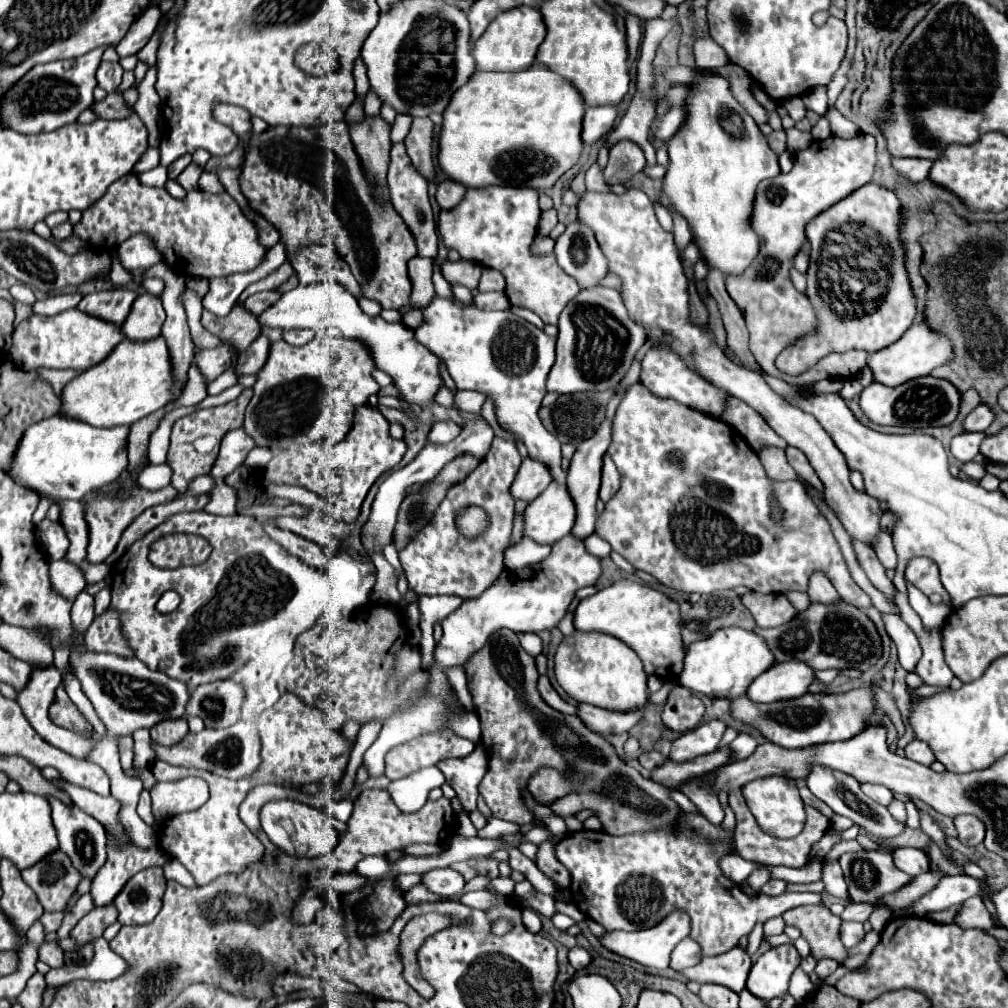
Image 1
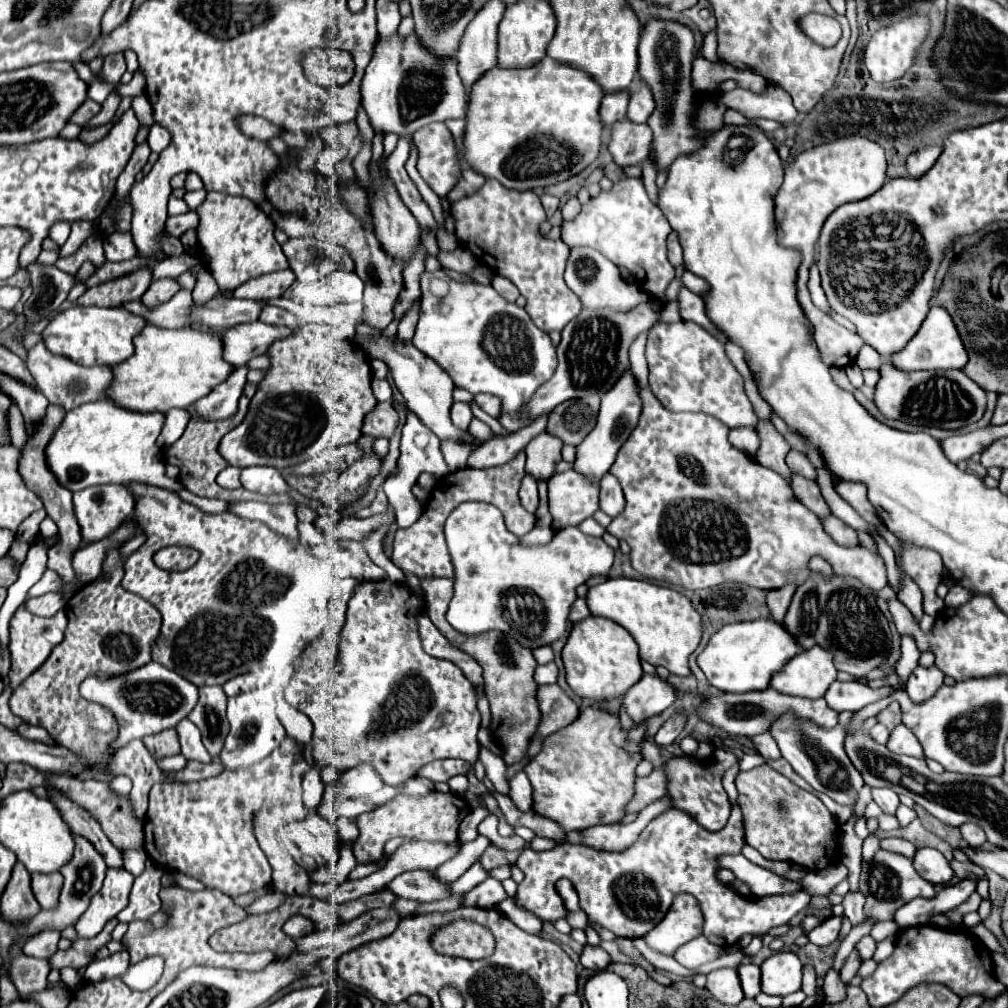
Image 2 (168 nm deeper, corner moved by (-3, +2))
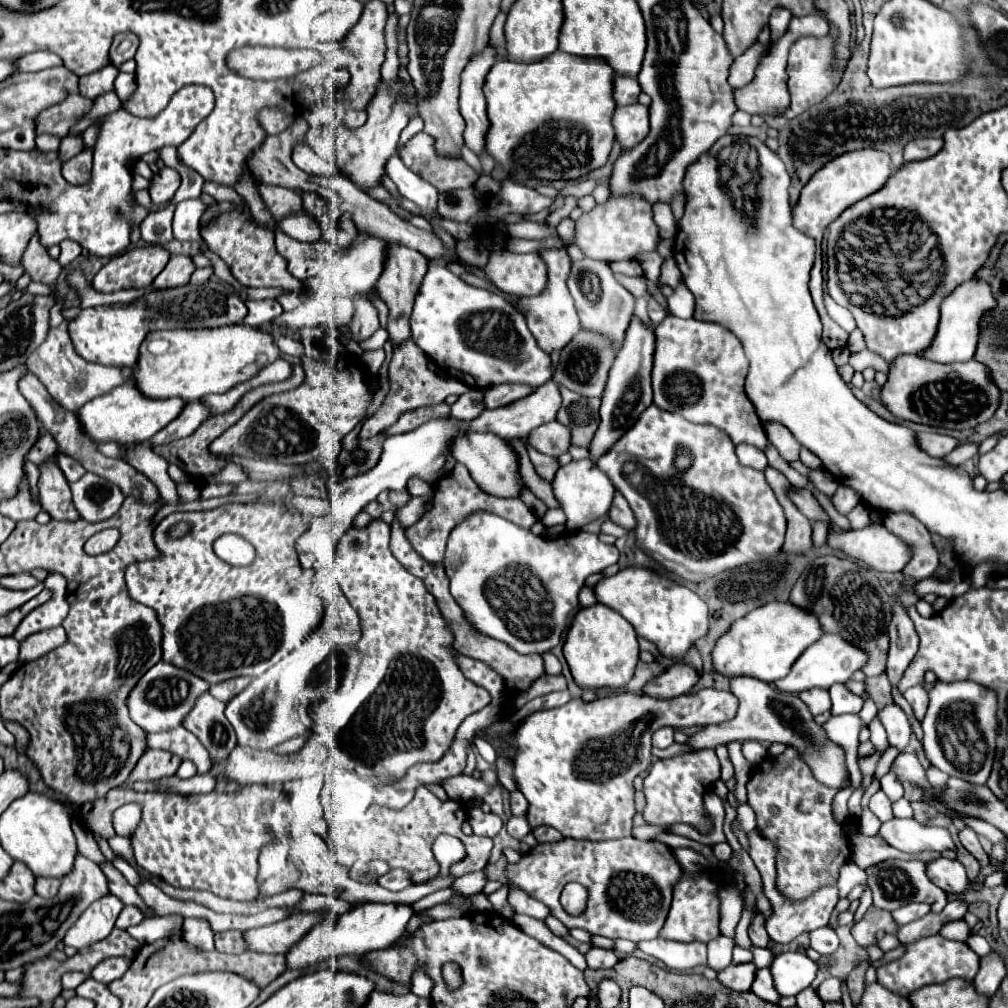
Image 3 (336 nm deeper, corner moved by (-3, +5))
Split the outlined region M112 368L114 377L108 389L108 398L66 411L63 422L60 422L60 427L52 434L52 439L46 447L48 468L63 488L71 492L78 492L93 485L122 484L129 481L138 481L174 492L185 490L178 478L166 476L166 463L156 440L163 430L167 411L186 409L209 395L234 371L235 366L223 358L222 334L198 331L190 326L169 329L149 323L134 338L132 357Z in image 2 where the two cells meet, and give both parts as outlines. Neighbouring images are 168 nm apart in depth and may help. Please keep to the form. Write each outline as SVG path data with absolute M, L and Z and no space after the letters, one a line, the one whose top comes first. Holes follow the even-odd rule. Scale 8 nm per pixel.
M149 323L134 338L132 357L112 368L114 377L108 399L130 411L166 413L186 409L209 395L228 379L235 366L223 358L222 334L198 331L190 326L169 329Z
M108 398L74 407L71 411L66 411L63 422L60 422L60 427L48 442L45 451L48 468L55 474L56 480L59 480L63 488L71 492L78 492L93 485L122 484L129 481L138 481L174 492L185 490L185 486L178 478L166 476L162 450L157 447L156 440L163 430L165 419L165 413L130 411Z

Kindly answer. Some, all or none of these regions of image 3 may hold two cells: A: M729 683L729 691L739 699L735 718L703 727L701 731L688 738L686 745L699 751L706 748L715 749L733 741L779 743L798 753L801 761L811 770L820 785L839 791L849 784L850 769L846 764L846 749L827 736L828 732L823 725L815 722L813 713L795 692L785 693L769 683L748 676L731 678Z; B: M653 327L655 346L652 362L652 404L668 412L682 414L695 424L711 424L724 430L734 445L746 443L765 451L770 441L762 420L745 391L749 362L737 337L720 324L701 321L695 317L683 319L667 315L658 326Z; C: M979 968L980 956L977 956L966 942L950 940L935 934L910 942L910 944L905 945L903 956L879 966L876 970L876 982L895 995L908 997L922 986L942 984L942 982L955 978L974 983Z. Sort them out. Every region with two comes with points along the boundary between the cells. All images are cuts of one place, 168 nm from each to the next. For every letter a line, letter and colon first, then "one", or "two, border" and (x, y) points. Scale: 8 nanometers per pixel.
A: one
B: one
C: one

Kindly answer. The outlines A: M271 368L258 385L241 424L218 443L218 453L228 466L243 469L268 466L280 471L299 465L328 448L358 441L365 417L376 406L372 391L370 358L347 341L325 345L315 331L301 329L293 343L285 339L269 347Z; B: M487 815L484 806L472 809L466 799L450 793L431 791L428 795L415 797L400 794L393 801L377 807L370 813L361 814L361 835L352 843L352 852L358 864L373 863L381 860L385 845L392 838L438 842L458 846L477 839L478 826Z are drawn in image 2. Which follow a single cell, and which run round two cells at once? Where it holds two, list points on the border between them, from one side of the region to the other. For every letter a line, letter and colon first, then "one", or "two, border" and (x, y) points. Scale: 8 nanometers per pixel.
A: one
B: two, border (472, 810), (462, 819), (457, 829), (460, 843)

